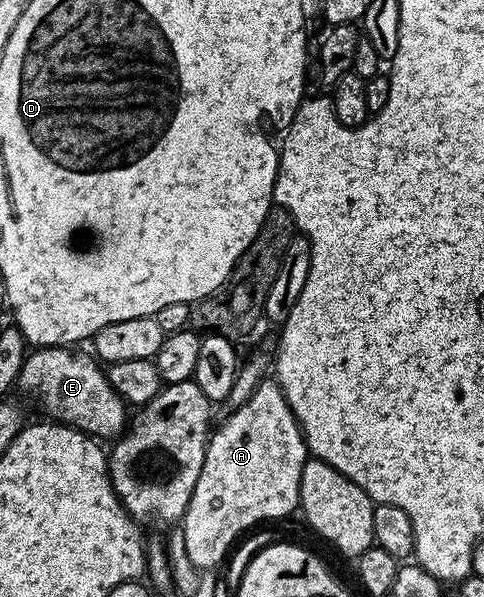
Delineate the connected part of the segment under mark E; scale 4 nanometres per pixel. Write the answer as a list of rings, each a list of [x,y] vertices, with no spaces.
[[[70,346],[41,347],[32,350],[23,362],[19,374],[18,390],[32,395],[43,406],[44,416],[58,421],[84,435],[90,435],[96,440],[114,440],[123,434],[129,423],[128,404],[109,385],[107,372],[90,354],[78,355],[78,350]]]

